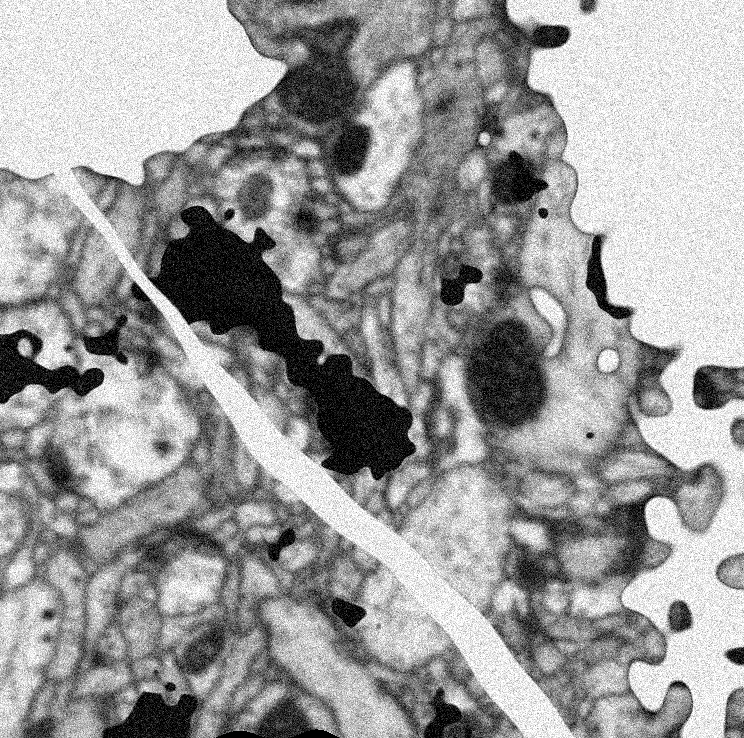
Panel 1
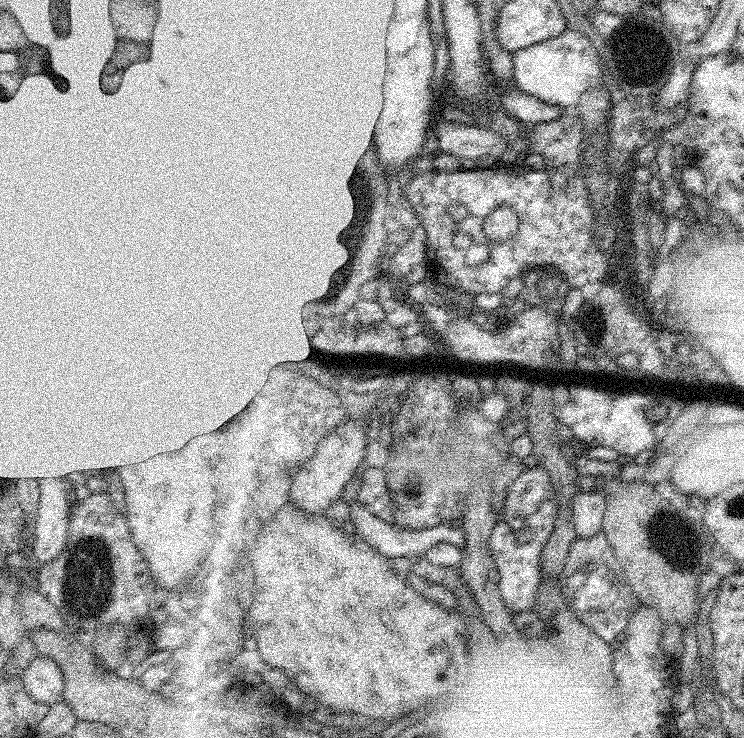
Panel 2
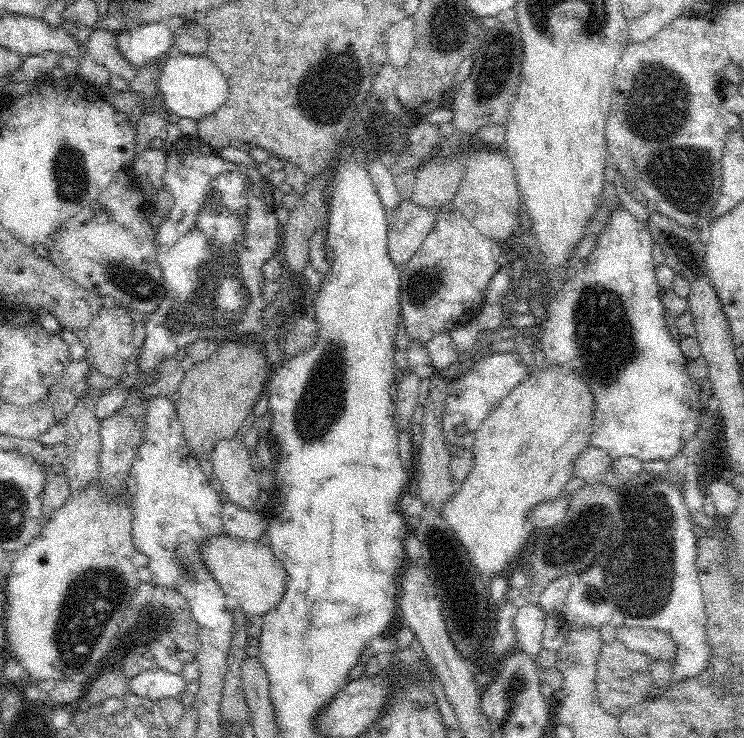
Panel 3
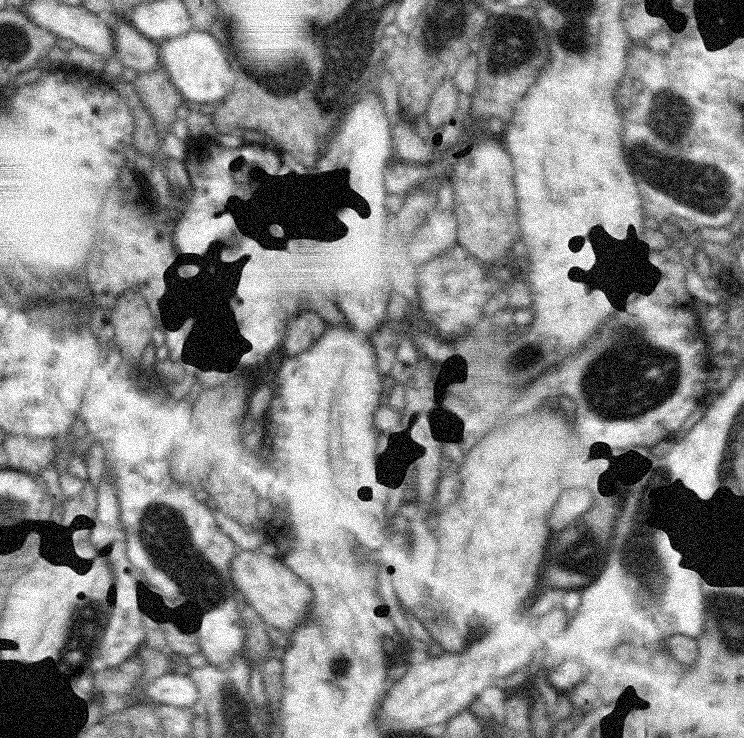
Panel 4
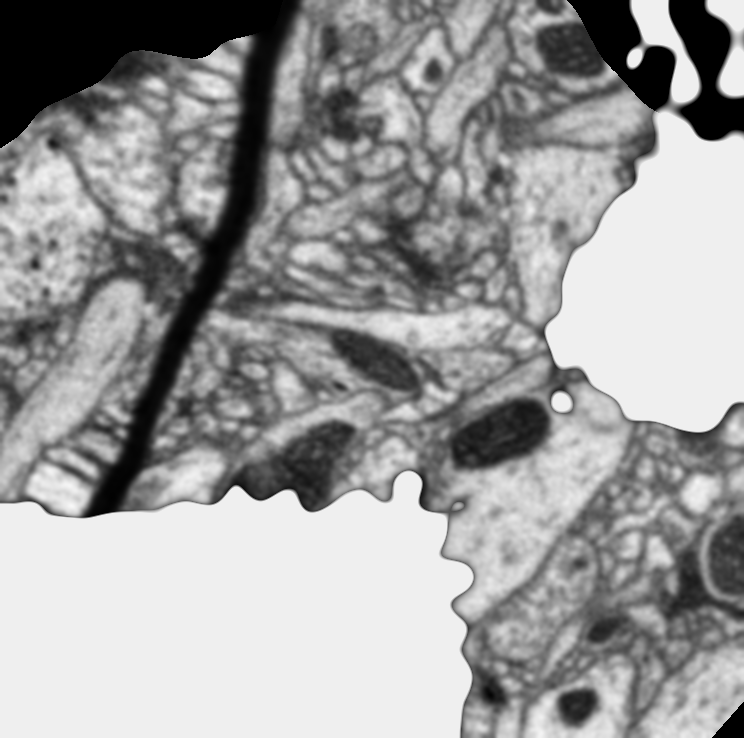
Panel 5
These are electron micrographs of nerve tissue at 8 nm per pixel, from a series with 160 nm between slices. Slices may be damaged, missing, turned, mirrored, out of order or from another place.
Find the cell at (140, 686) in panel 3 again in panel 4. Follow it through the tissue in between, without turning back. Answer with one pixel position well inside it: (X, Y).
(176, 691)

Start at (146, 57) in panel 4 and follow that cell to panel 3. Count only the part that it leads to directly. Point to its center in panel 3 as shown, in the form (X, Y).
(101, 47)

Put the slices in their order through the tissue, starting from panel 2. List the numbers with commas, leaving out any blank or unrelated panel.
2, 5, 1, 4, 3

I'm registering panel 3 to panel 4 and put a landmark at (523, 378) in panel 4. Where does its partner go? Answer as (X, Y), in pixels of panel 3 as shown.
(525, 364)

